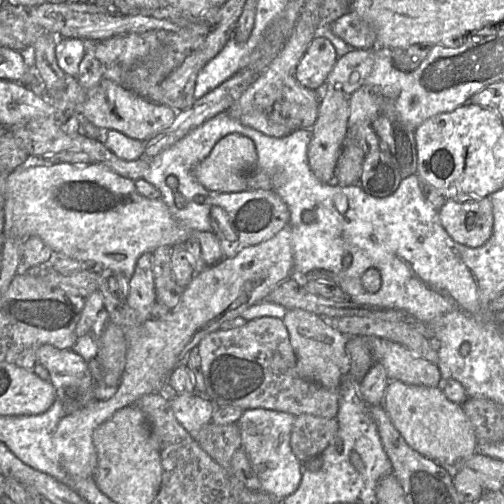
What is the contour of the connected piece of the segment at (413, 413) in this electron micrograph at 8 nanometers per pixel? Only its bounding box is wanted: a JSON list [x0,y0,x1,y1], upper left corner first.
[382,379,478,471]

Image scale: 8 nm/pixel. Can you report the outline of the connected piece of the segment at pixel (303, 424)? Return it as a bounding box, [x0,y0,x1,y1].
[290,415,338,463]

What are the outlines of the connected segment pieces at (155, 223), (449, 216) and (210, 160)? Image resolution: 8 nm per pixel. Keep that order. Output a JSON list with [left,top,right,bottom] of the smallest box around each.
[[4,163,223,280],[439,197,494,247],[192,134,257,192]]

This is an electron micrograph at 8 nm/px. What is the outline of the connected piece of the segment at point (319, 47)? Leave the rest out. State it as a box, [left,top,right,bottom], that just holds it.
[295,36,338,92]

